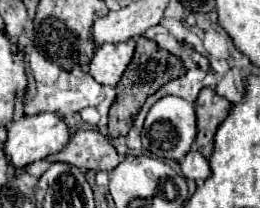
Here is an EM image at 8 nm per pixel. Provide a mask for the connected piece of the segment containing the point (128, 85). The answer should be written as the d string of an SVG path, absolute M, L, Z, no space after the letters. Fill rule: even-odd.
M138 37L136 41L136 53L134 53L134 59L132 63L128 65L126 73L122 75L118 87L116 87L116 101L110 109L110 121L108 121L108 131L110 131L110 137L118 137L118 135L126 135L134 123L134 117L138 115L140 107L144 105L144 101L156 93L156 89L160 89L160 85L168 83L170 79L174 77L180 77L182 75L182 59L168 53L166 49L160 49L156 41L152 39L146 39L146 37ZM170 59L170 63L168 63ZM170 73L170 77L168 77Z

